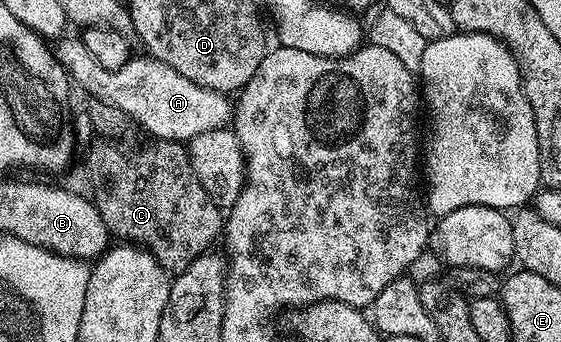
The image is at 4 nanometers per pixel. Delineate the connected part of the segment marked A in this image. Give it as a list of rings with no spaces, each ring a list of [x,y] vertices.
[[[63,36],[56,45],[56,56],[66,69],[66,76],[87,93],[87,98],[120,107],[123,115],[129,120],[131,117],[140,128],[147,129],[151,138],[189,143],[204,131],[224,129],[231,124],[232,101],[227,94],[200,87],[192,83],[192,79],[184,79],[180,71],[168,67],[168,63],[149,55],[131,56],[130,61],[119,69],[103,67],[92,51],[84,47],[81,36],[70,36]]]

